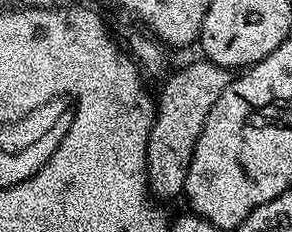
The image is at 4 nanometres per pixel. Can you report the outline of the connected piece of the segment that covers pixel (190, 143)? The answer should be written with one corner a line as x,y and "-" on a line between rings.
209,60
201,61
190,62
174,75
171,73
165,79
167,82
162,88
162,95
156,98
156,113
146,149
146,183
150,185
151,195
158,200
174,198
177,194
179,197
185,191
188,164
204,128
204,120
212,104
220,100
220,92
228,88
232,77
231,67

